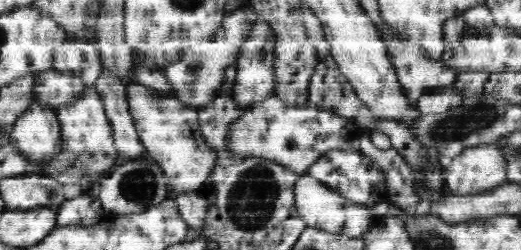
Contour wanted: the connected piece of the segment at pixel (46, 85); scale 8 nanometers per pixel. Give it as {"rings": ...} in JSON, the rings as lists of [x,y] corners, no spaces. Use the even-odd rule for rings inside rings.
{"rings":[[[49,69],[35,78],[33,101],[57,110],[78,100],[86,90],[82,77]]]}

